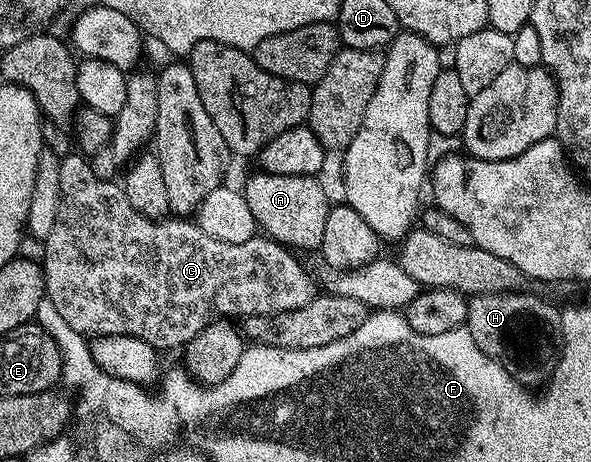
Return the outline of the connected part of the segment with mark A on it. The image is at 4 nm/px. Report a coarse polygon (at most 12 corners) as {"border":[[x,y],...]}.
{"border":[[313,176],[241,184],[262,235],[314,253],[332,201]]}

